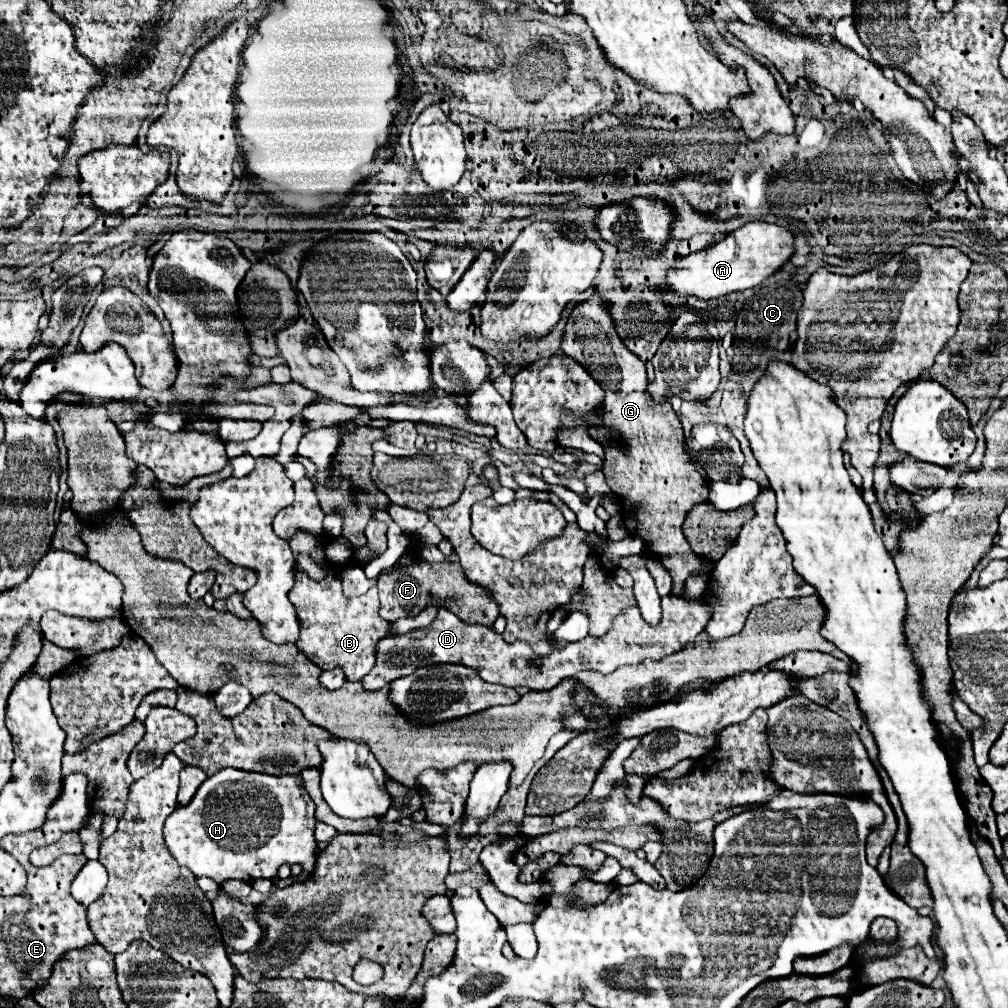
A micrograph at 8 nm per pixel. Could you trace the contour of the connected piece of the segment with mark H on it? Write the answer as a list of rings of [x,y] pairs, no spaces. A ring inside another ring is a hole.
[[[222,768],[222,772],[214,774],[212,778],[208,778],[198,788],[198,792],[194,794],[194,800],[190,800],[190,804],[186,804],[182,808],[176,808],[176,812],[168,816],[168,820],[164,824],[164,842],[170,850],[170,854],[174,856],[174,860],[180,866],[186,866],[190,872],[194,872],[194,876],[208,876],[218,884],[222,884],[224,880],[230,880],[230,878],[244,880],[244,882],[254,882],[258,878],[276,878],[280,866],[284,866],[284,864],[288,864],[288,866],[300,864],[306,874],[314,872],[314,864],[316,864],[316,856],[318,856],[318,842],[316,842],[316,836],[314,836],[314,824],[316,824],[316,820],[314,820],[314,802],[310,800],[310,796],[306,796],[306,790],[302,788],[300,776],[292,776],[292,774],[268,776],[268,774],[258,774],[258,772],[242,772],[242,770],[236,770],[236,768]]]

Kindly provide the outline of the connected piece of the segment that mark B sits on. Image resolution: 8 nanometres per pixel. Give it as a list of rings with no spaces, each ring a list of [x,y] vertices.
[[[332,568],[322,582],[314,582],[306,572],[298,572],[294,588],[290,590],[290,602],[300,622],[300,638],[296,640],[298,650],[322,670],[332,670],[336,666],[344,668],[346,680],[362,680],[376,664],[378,640],[392,634],[392,624],[378,614],[378,588],[370,588],[364,596],[348,600],[342,596],[338,568]]]

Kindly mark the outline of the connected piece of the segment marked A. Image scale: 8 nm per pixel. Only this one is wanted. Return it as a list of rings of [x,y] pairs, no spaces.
[[[754,220],[728,234],[724,240],[706,250],[684,256],[668,272],[666,288],[680,294],[694,294],[702,300],[712,300],[728,292],[760,286],[768,276],[776,274],[794,254],[794,232],[778,224]]]

